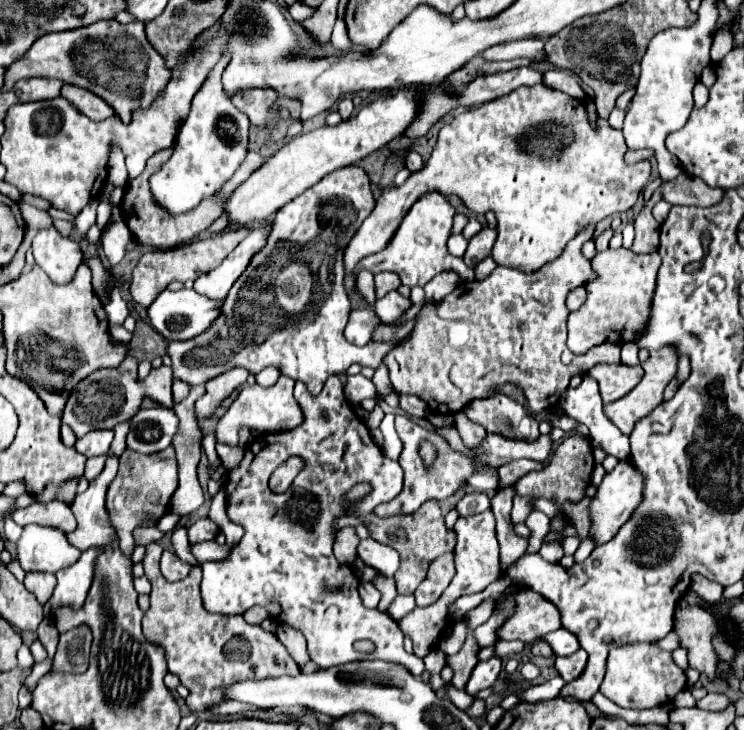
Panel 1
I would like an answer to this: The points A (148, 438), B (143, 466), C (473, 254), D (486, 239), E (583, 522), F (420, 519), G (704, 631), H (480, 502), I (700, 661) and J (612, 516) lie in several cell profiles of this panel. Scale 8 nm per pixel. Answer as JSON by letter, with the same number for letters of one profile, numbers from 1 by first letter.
{"A":1,"B":2,"C":3,"D":3,"E":4,"F":5,"G":6,"H":7,"I":6,"J":8}

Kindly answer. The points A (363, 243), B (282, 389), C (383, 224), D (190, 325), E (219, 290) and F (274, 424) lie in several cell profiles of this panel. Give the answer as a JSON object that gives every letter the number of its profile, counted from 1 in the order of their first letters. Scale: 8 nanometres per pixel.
{"A":1,"B":2,"C":1,"D":3,"E":4,"F":2}

